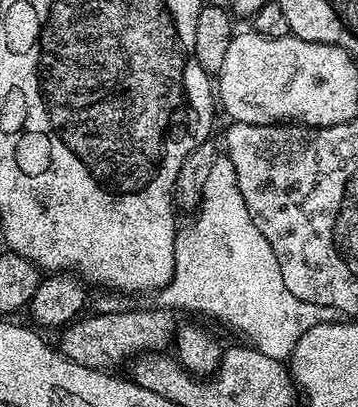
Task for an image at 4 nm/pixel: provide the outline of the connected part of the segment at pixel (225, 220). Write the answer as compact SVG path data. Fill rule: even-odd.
M220 160L213 164L205 183L205 192L201 196L201 204L194 211L191 223L180 229L175 236L175 271L169 284L158 291L158 305L172 312L192 310L195 314L208 314L227 326L232 326L239 334L244 334L246 341L254 349L265 356L273 356L273 360L283 362L290 359L293 348L309 328L323 322L336 321L337 311L332 306L309 304L305 300L295 298L289 288L285 288L285 280L281 280L281 264L277 264L277 256L273 256L273 248L269 248L269 240L257 232L257 224L253 224L253 216L249 216L249 208L245 208L245 200L241 196L241 188L237 188L237 172L233 172L233 164Z

